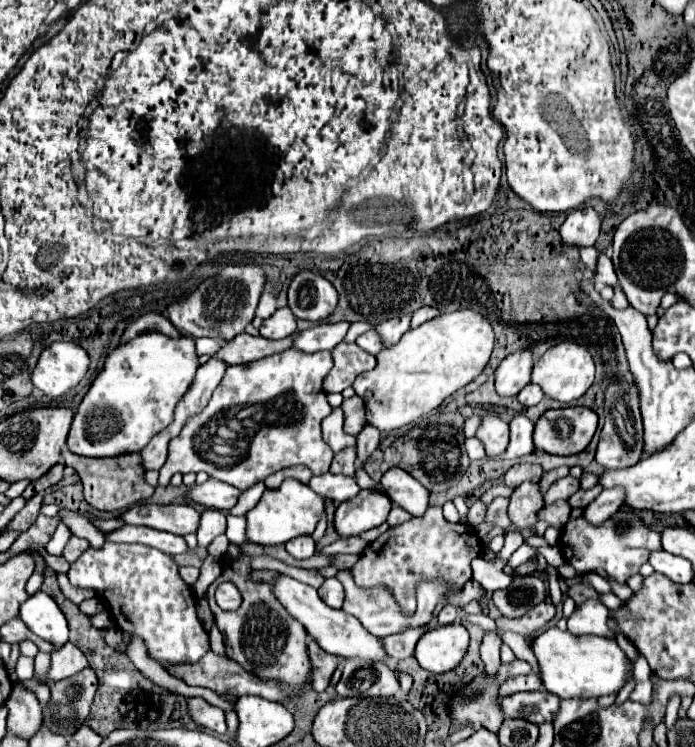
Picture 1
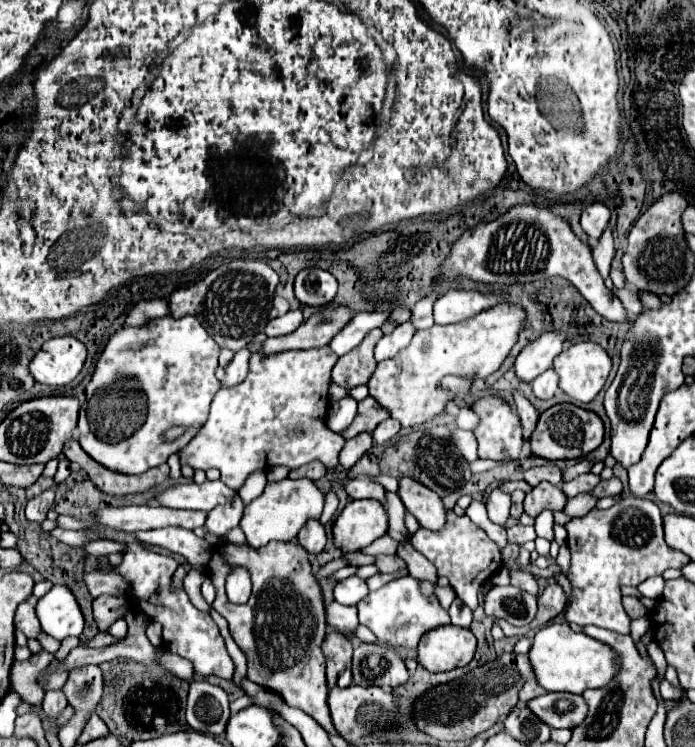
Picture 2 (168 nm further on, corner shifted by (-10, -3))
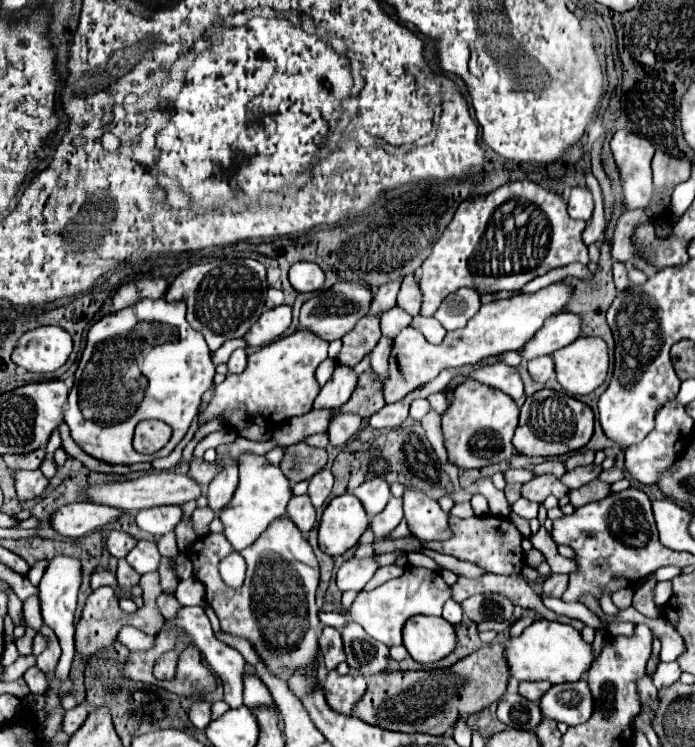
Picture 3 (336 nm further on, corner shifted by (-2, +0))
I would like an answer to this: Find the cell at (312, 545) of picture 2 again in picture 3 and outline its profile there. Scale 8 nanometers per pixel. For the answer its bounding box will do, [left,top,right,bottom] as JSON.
[288,496,316,536]

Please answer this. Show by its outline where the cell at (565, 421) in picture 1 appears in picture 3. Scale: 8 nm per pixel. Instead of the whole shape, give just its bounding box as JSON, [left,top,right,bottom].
[514,390,594,456]

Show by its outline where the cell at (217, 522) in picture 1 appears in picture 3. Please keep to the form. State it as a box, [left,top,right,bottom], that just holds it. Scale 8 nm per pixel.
[208,460,238,514]

